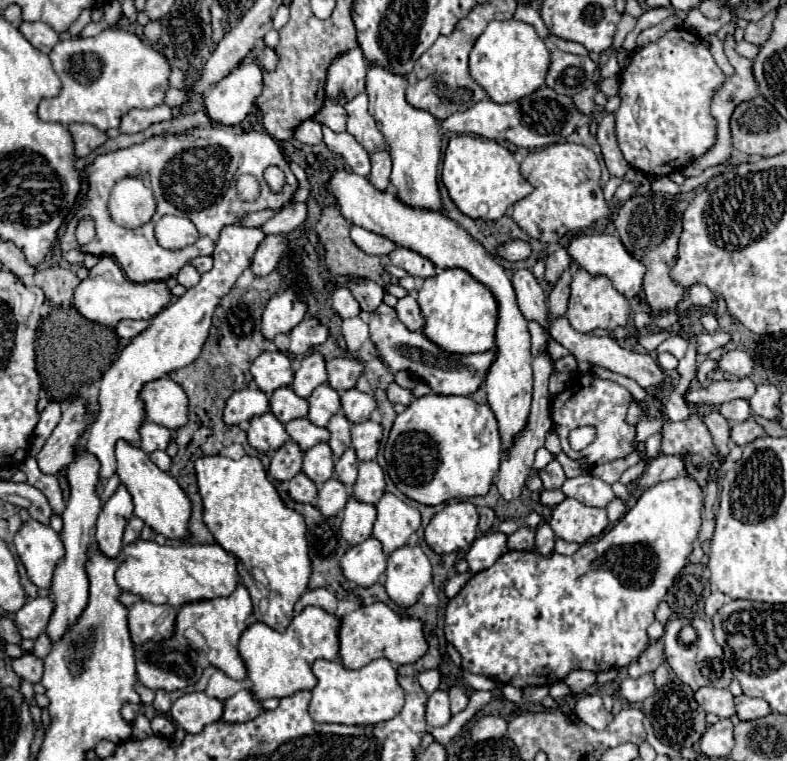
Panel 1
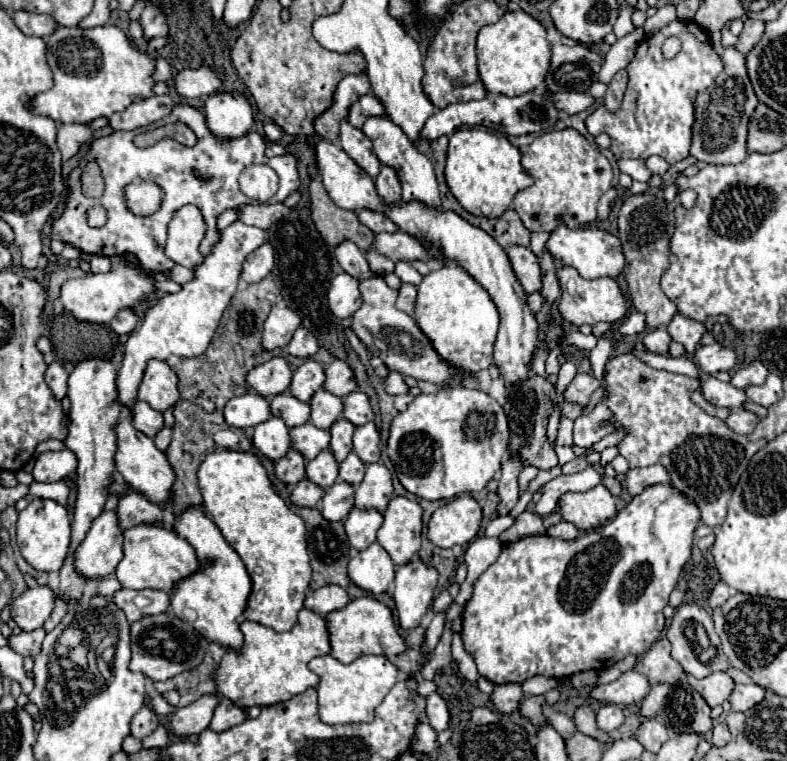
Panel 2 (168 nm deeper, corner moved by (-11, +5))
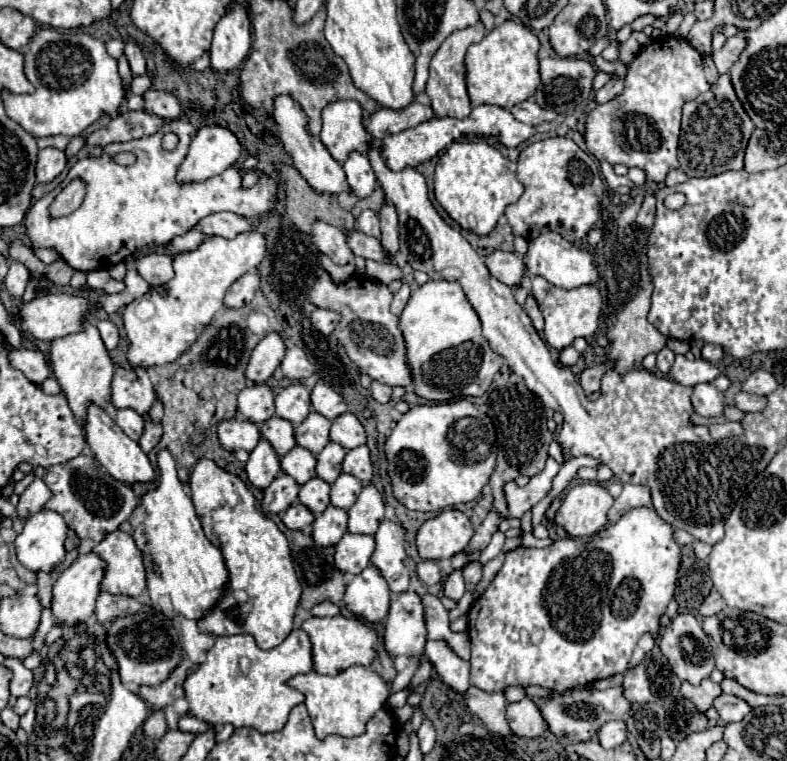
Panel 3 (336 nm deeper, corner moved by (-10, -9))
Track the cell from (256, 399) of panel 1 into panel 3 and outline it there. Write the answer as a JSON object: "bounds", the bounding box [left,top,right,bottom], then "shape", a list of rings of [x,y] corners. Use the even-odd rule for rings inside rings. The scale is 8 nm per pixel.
{"bounds":[217,418,259,452],"shape":[[[241,418],[221,422],[217,428],[217,436],[219,436],[219,444],[229,452],[237,452],[237,450],[251,452],[259,442],[257,426]]]}

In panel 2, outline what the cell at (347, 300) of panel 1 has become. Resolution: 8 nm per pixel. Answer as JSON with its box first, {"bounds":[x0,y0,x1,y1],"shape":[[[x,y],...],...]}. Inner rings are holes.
{"bounds":[328,272,362,318],"shape":[[[346,272],[338,274],[328,288],[328,304],[334,316],[350,318],[362,306],[358,280],[348,276]]]}

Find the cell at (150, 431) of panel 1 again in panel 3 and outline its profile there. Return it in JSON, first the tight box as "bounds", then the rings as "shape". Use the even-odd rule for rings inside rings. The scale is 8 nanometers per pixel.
{"bounds":[115,410,143,442],"shape":[[[117,410],[115,422],[135,442],[139,440],[139,434],[143,434],[143,416],[135,414],[135,410]]]}

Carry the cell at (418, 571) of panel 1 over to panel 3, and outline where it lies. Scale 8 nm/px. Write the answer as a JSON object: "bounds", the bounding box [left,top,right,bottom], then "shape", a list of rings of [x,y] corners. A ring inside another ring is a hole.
{"bounds":[383,592,427,656],"shape":[[[403,592],[391,600],[387,620],[383,624],[385,650],[397,656],[417,656],[423,654],[427,642],[423,604],[417,592]]]}

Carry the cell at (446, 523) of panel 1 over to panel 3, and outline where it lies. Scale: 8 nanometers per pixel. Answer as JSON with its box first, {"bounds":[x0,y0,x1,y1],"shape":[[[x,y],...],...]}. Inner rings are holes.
{"bounds":[415,508,471,560],"shape":[[[445,508],[419,526],[415,544],[423,560],[441,560],[463,552],[471,536],[471,520],[455,508]]]}

